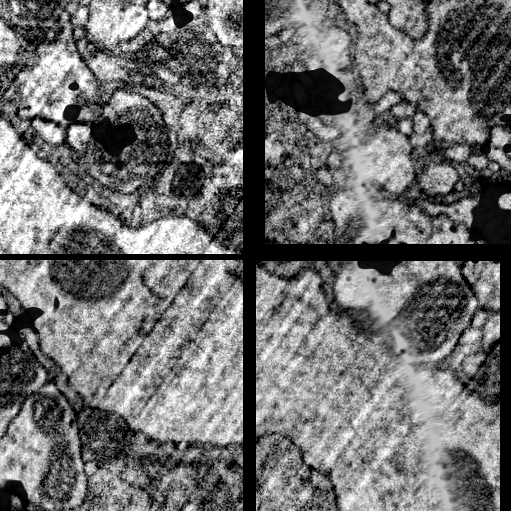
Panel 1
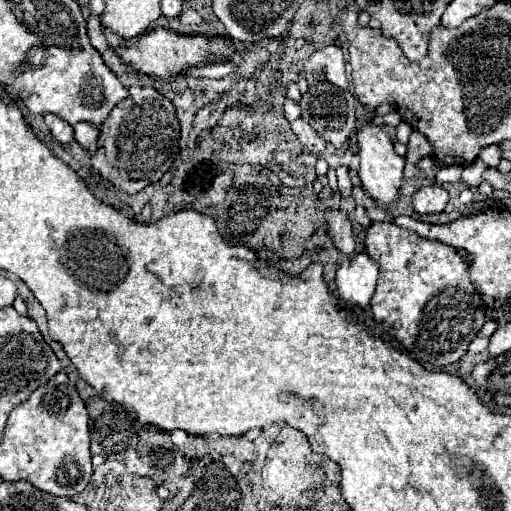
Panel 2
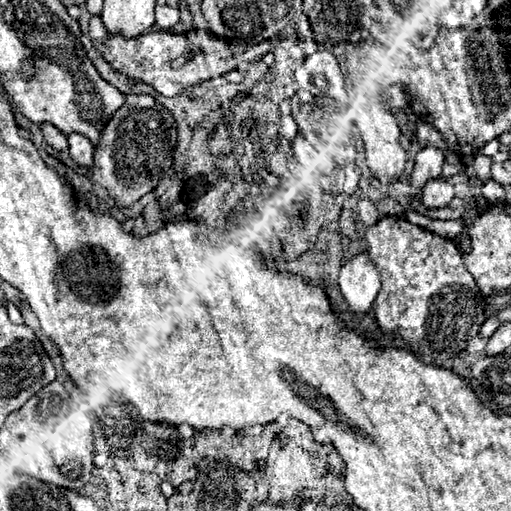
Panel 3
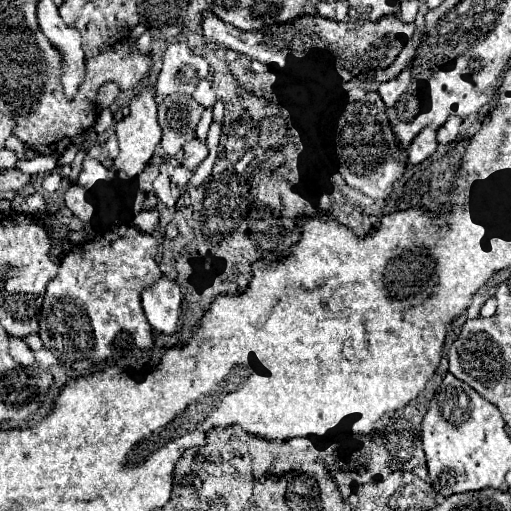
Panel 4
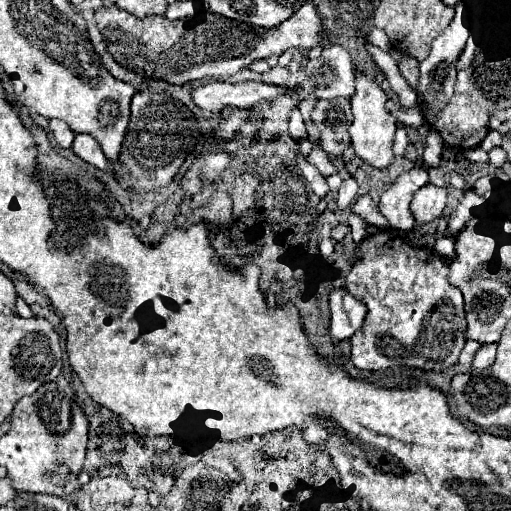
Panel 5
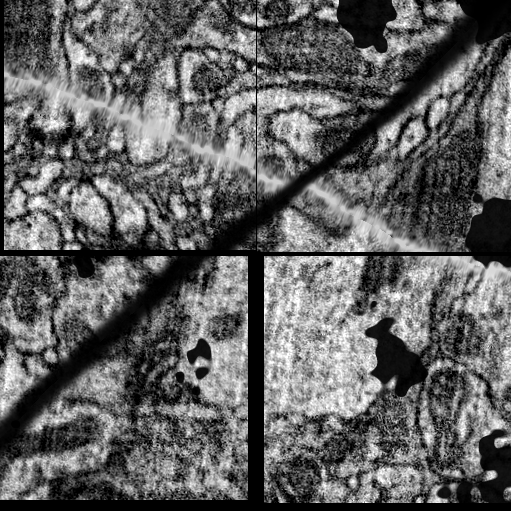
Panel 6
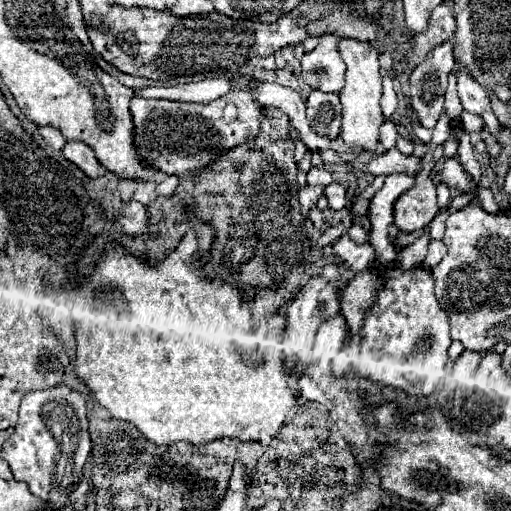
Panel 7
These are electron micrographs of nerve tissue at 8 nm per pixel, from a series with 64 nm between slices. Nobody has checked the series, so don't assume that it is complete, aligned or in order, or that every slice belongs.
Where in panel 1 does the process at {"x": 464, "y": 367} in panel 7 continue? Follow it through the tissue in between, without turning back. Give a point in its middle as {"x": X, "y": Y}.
{"x": 494, "y": 333}

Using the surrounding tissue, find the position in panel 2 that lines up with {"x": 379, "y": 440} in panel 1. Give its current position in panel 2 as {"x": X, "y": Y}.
{"x": 388, "y": 427}

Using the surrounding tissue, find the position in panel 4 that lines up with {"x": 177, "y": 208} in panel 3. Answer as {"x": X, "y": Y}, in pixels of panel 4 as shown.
{"x": 327, "y": 201}

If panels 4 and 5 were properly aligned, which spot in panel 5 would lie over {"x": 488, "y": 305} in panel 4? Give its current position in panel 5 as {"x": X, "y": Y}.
{"x": 22, "y": 305}

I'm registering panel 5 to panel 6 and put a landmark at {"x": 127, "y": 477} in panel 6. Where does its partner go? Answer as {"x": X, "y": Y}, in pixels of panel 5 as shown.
{"x": 351, "y": 508}

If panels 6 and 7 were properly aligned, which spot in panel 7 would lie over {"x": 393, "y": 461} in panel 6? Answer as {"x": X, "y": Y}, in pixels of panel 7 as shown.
{"x": 118, "y": 482}

